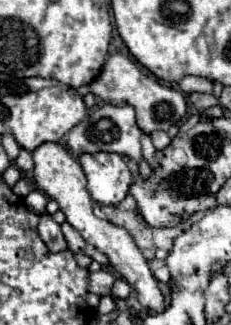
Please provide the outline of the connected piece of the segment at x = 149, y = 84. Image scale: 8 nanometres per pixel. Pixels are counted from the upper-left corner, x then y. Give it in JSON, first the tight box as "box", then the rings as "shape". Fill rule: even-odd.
{"box":[90,52,186,134],"shape":[[[120,52],[112,54],[106,60],[100,76],[90,84],[90,90],[94,94],[98,94],[104,102],[110,102],[110,104],[126,102],[126,104],[134,106],[138,128],[146,134],[152,134],[156,130],[168,130],[172,124],[178,124],[186,114],[186,96],[184,94],[180,94],[172,86],[164,86],[156,78],[150,80],[150,76],[144,74],[132,58],[128,58]]]}

